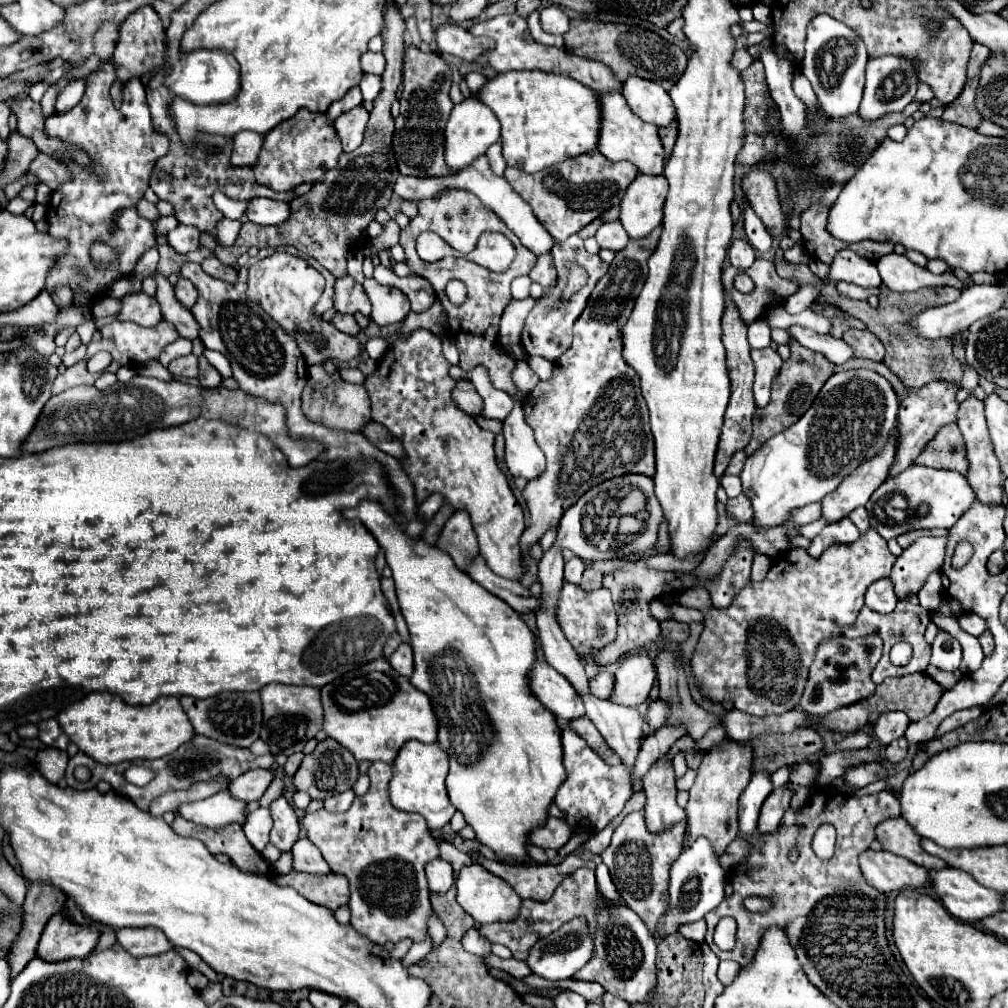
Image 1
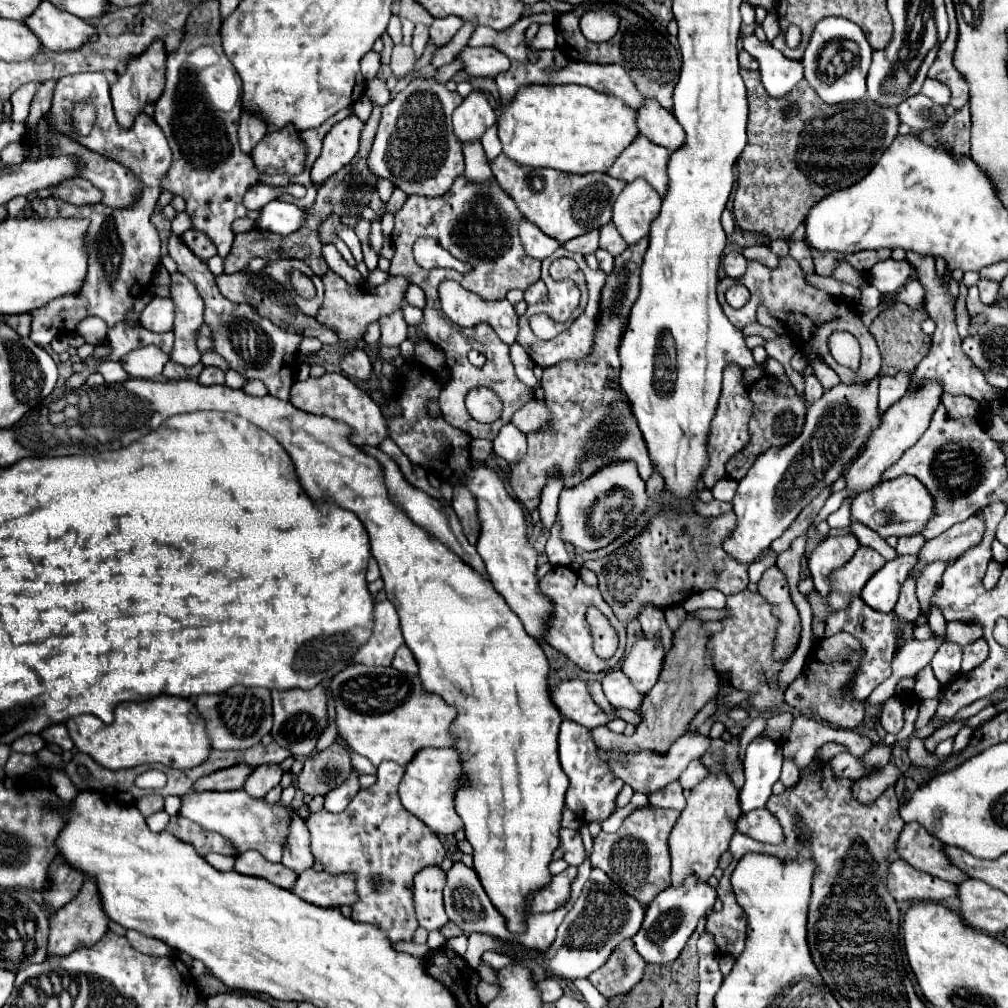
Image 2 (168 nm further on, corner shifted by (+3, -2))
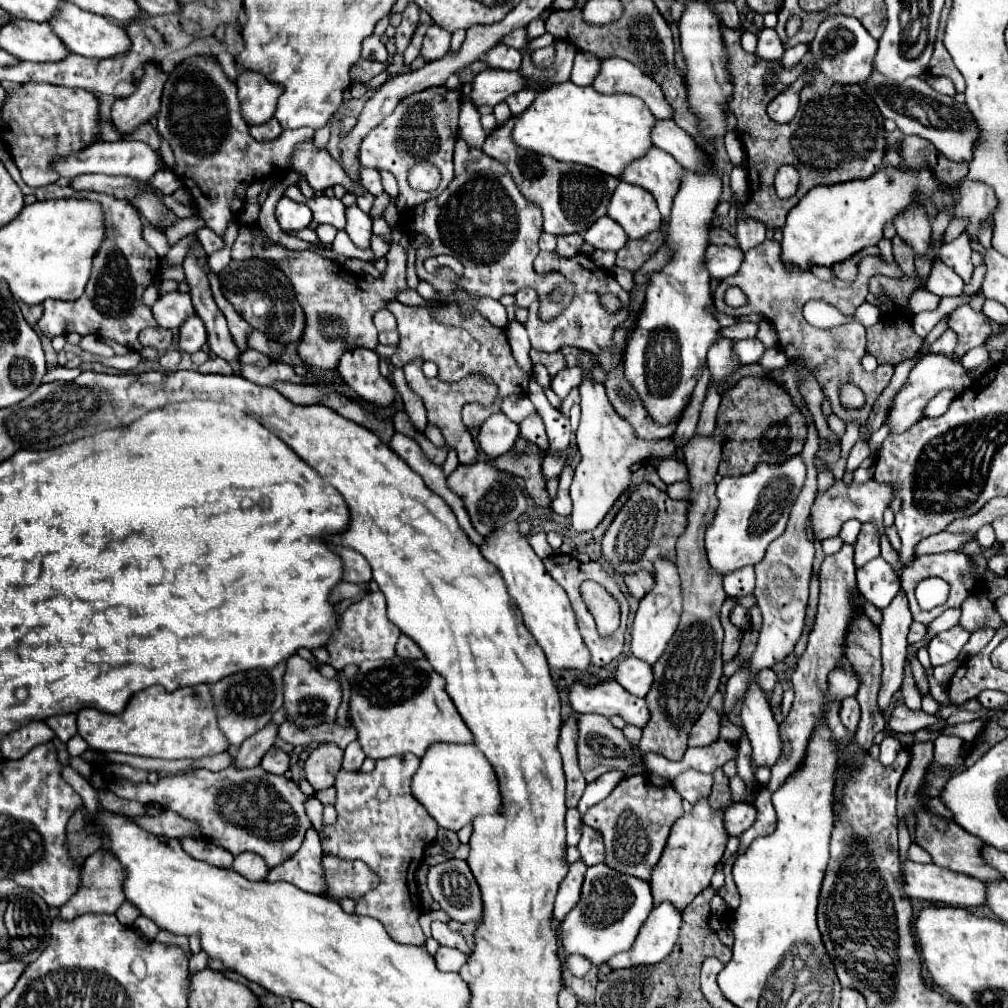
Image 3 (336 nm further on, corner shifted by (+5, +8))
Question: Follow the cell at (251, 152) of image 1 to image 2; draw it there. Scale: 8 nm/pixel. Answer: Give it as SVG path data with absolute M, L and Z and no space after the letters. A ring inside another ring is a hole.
M242 113L238 139L240 139L240 149L244 153L250 153L266 133L268 133L268 127L260 117L256 117L252 113Z

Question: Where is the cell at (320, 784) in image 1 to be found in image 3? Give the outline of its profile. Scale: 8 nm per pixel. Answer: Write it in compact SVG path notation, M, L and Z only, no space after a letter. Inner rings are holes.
M324 743L310 753L304 763L304 777L310 781L314 791L322 791L334 785L336 773L340 771L342 749L334 743Z

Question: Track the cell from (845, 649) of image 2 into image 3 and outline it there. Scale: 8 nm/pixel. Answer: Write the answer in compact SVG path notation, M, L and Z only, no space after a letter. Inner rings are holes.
M846 699L846 701L842 701L840 719L842 719L842 723L846 725L846 729L848 729L850 733L856 731L858 721L860 721L860 705L858 705L856 699Z

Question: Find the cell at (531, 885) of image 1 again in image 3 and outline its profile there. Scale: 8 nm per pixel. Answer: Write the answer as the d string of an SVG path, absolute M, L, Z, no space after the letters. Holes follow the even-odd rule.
M576 861L574 865L570 865L568 875L566 875L564 881L560 883L560 889L558 889L558 895L556 895L556 903L554 903L554 917L556 917L560 923L562 923L562 919L566 919L566 915L578 905L586 869L588 869L586 863Z

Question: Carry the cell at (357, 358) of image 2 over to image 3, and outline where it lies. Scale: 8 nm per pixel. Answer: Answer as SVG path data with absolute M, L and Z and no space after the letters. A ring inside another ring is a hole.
M370 349L348 351L338 365L338 373L360 399L374 407L388 407L396 399L394 387L378 371L378 355Z

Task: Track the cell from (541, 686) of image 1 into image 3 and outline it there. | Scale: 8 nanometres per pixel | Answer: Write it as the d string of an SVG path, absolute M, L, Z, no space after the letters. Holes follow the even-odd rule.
M606 681L596 687L586 687L582 683L574 683L570 689L570 703L578 713L598 713L604 717L620 715L628 725L646 727L650 721L650 711L646 701L630 695L616 681Z

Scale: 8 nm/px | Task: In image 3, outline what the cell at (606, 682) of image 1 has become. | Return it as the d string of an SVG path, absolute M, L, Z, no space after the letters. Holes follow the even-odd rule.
M632 655L626 657L624 661L618 663L616 667L616 681L630 691L636 697L646 697L652 681L654 681L654 673L652 667L648 663L642 663L642 659L634 659Z

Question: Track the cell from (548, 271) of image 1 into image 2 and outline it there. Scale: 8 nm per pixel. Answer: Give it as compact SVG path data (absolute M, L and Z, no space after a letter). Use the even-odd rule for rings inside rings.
M540 279L540 281L536 281L536 283L532 283L532 285L524 291L524 299L526 299L526 303L528 303L528 305L534 305L534 303L544 301L544 299L546 299L546 295L548 295L548 291L546 291L546 285L544 285L544 281L542 281L542 279Z

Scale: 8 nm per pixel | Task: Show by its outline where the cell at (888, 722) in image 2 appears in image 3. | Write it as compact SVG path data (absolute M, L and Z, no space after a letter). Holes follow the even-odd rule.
M896 705L894 711L890 713L888 727L896 733L916 733L924 727L932 727L938 723L938 717L920 711L912 711L906 705Z

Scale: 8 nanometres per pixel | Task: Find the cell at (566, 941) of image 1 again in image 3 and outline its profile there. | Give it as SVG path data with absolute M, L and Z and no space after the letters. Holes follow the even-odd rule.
M608 865L588 867L580 903L562 923L562 947L568 953L586 957L592 965L602 965L612 955L632 947L638 929L646 921L646 915L650 915L650 907L654 905L648 881L632 875L622 875Z

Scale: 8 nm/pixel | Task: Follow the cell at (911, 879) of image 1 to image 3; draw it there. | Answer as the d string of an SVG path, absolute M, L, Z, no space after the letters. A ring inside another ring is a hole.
M906 861L902 863L902 879L904 879L904 889L906 895L910 895L910 899L926 899L932 903L944 903L944 905L956 905L956 907L980 907L986 903L986 883L982 883L980 879L974 877L966 877L966 875L958 875L954 871L942 869L934 863L930 865L922 865L922 863L914 863L914 861Z

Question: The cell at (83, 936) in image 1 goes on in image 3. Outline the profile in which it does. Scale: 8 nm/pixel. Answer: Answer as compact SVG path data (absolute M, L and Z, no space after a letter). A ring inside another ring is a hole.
M104 847L98 849L94 855L90 855L84 861L82 885L80 885L78 893L60 909L60 917L68 921L82 913L116 913L116 909L126 899L122 895L122 879L126 879L126 871L122 871L122 865L114 859L114 855L110 855L110 851L106 851Z

